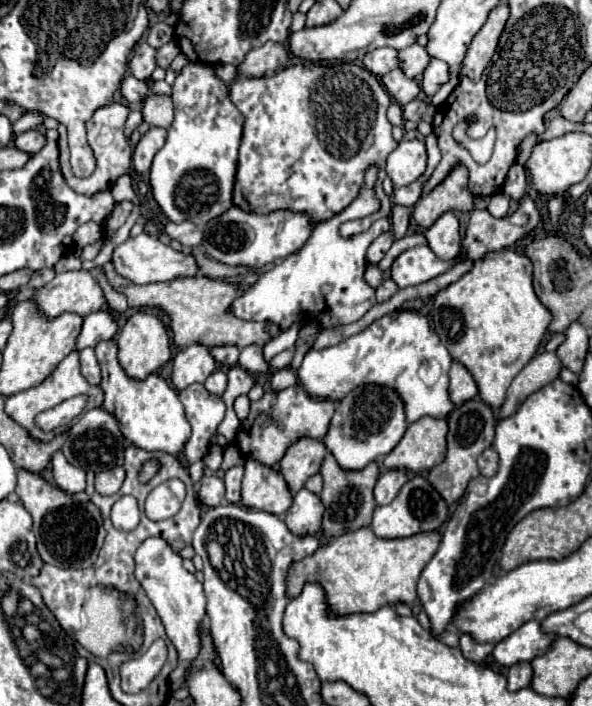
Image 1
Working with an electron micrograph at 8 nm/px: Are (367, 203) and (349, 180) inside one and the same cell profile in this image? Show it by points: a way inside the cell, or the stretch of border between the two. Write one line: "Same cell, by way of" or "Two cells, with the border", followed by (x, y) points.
Two cells, with the border (340, 213), (358, 198), (364, 186), (366, 171), (373, 166)

